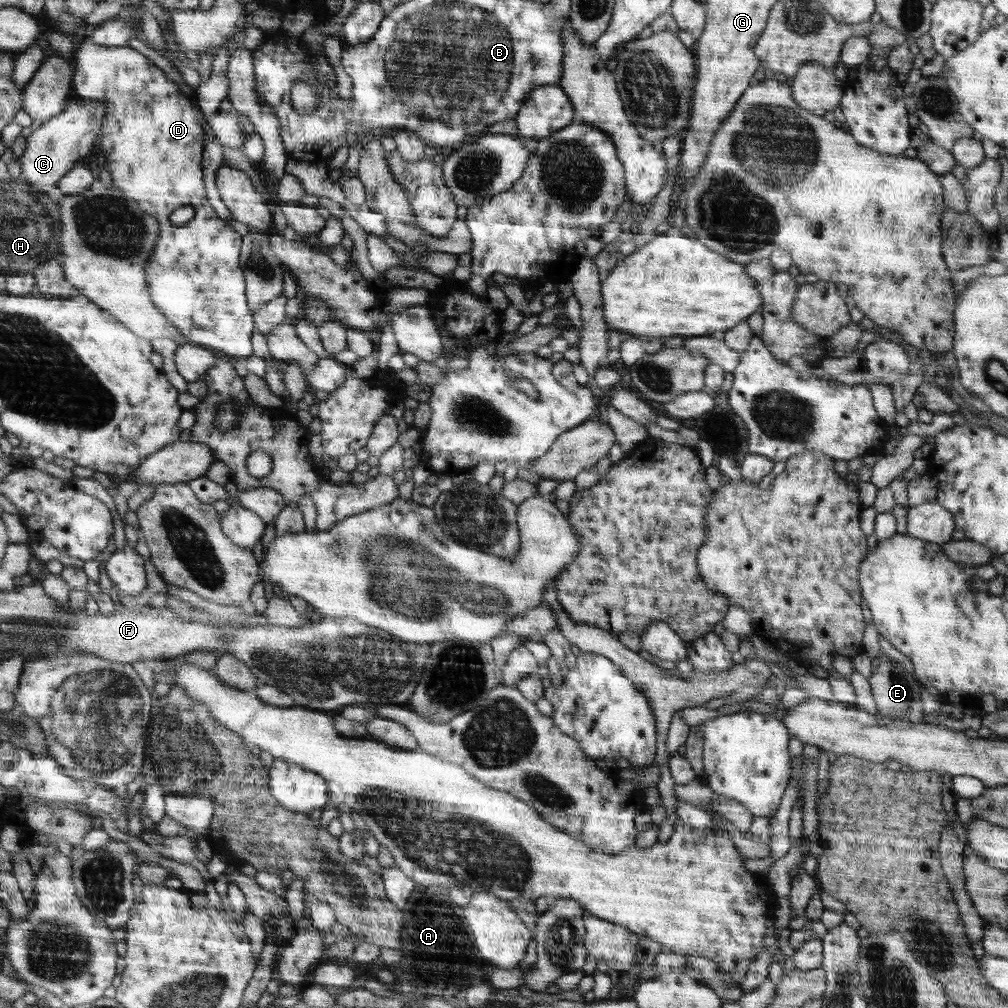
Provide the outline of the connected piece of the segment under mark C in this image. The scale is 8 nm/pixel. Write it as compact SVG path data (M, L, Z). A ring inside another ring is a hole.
M75 98L68 103L67 110L33 130L27 137L26 148L19 158L26 183L44 193L57 194L56 182L72 170L72 164L90 154L98 134L102 134L105 104L101 100L86 100L80 104Z

